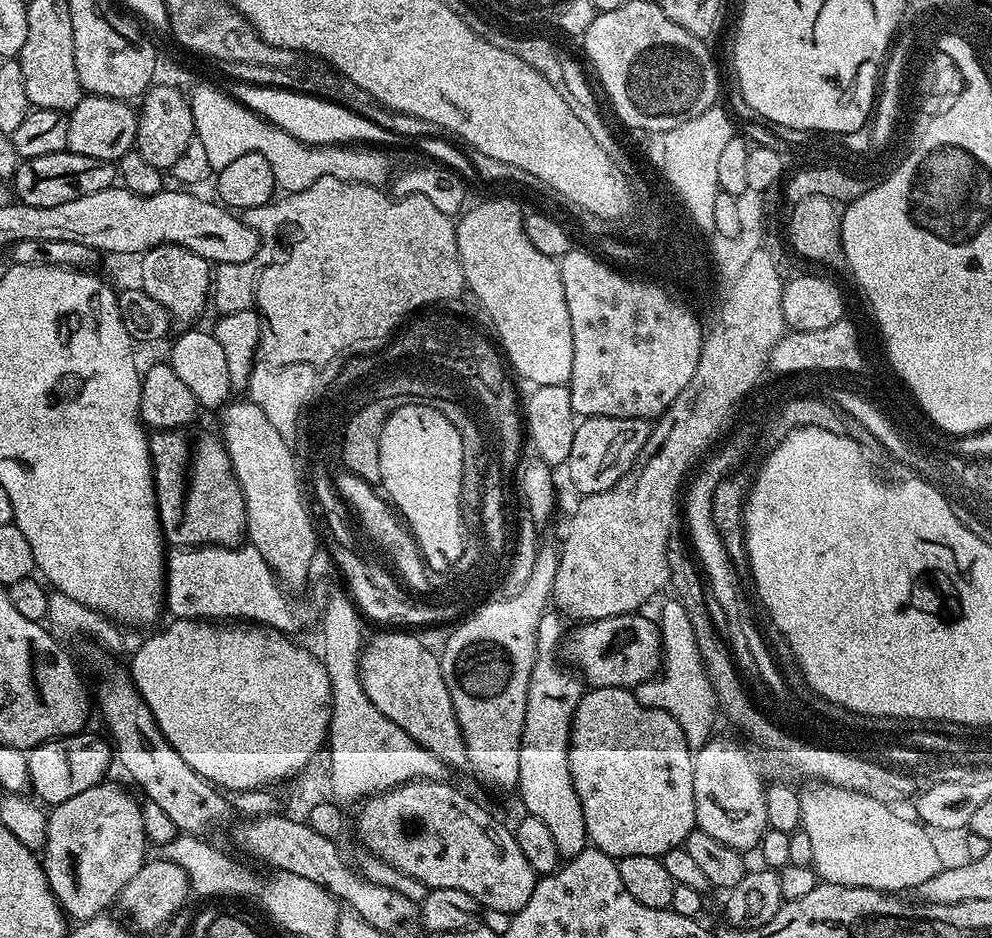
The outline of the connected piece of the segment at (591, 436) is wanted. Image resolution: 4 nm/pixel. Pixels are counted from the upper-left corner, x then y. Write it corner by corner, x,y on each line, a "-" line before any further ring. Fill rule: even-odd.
585,416
574,430
574,442
570,446
570,458
566,465
568,480
577,488
580,496
598,494
610,490
633,468
642,446
648,440
648,420
614,418
613,416

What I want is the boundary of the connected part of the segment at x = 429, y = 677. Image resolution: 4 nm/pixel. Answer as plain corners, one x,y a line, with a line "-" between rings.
382,630
380,632
382,633
367,641
368,646
361,658
360,655
358,658
360,682
366,690
366,696
370,698
370,702
382,701
386,715
398,727
406,730
406,734
410,734
412,740
435,754
445,766
449,769
460,767
463,769
468,763
466,746
462,737
457,734
454,706
450,702
450,694
442,678
437,653
432,652
418,637
412,635
415,633
406,630

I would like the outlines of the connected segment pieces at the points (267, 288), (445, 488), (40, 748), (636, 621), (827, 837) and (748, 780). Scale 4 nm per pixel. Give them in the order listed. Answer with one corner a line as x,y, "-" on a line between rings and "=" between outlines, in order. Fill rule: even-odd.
318,178
314,186
306,186
301,192
289,192
273,199
270,204
263,204
257,208
249,208
243,213
244,219
253,230
260,235
260,249
254,258
244,263
226,263
219,265
214,272
214,304
217,304
219,313
249,312
255,308
259,312
268,333
264,342
264,354
270,360
270,364
284,364
294,360
328,360
329,356
338,352
345,345
352,344
355,340
364,340
364,337
380,336
388,332
396,320
411,309
415,313
427,309
429,306
440,306
443,300
452,300
461,291
465,291
464,271
460,265
458,254
458,242
456,241
456,224
453,217
442,214
430,198
421,196
401,195
400,200
384,193
385,189
371,184
355,184
354,182
342,182
338,178
=
429,405
402,406
390,414
387,423
389,430
384,431
384,448
380,451
380,484
416,540
425,565
432,572
444,574
463,558
456,521
462,438
458,438
450,418
=
85,730
77,732
75,736
60,736
57,740
47,740
27,749
31,791
35,799
45,805
55,806
66,802
66,798
74,798
74,794
82,794
82,790
90,790
90,786
101,783
107,777
104,775
107,774
108,767
114,764
113,745
101,736
=
638,612
626,615
616,615
612,618
604,618
585,621
573,633
567,635
562,646
562,654
575,669
580,671
581,677
589,687
594,688
626,688
633,689
646,680
651,680
659,673
663,659
663,648
660,640
659,625
=
821,782
814,787
817,788
800,792
800,826
810,837
814,850
812,867
823,883
900,894
903,888
919,889
922,882
940,872
933,833
925,825
899,816
889,805
866,794
=
720,736
709,739
701,749
693,755
694,766
694,810
696,811
696,828
710,834
710,838
718,838
718,842
726,842
726,846
736,848
741,854
759,849
760,840
768,831
766,818
766,798
764,790
766,780
760,777
752,756
736,740
727,740

